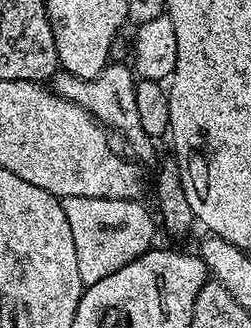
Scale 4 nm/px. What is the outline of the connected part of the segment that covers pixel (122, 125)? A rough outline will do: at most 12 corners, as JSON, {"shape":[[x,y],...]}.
{"shape":[[110,63],[94,79],[59,70],[52,90],[130,142],[143,164],[156,143],[136,109],[136,75]]}

